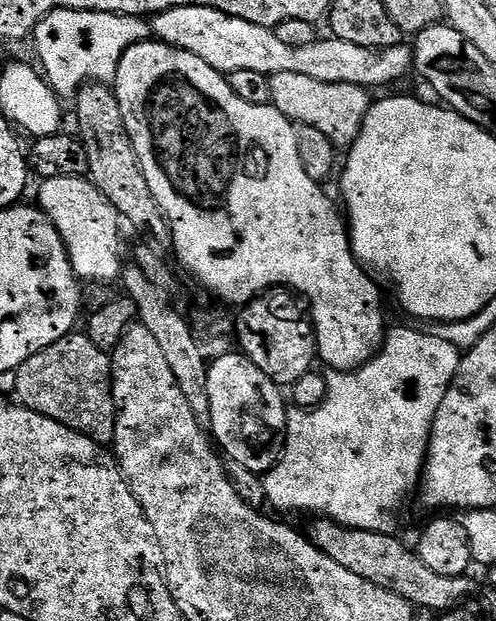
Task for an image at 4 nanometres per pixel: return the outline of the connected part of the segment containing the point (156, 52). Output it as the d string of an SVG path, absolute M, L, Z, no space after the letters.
M146 40L127 48L123 52L123 60L119 60L117 77L115 79L115 93L119 100L119 108L123 112L123 124L127 124L127 132L131 136L131 144L135 144L135 152L139 156L139 164L143 168L143 176L147 176L147 185L151 188L151 196L159 204L165 214L165 221L169 223L171 235L171 250L177 253L177 258L214 294L225 302L230 302L234 308L240 308L247 302L258 297L261 290L269 290L272 286L290 286L298 290L309 301L309 310L313 313L311 325L317 339L317 352L320 361L330 370L357 370L368 364L380 351L385 342L387 325L385 314L381 311L382 287L371 277L369 271L364 270L357 257L353 255L353 245L349 243L349 232L346 219L342 211L333 207L333 202L324 194L322 183L311 180L303 168L303 160L299 160L299 144L295 141L296 125L290 122L283 112L276 110L272 104L260 106L247 104L247 100L239 100L235 92L231 92L228 77L220 74L211 64L199 60L199 56L191 56L191 52L183 52L166 42Z

